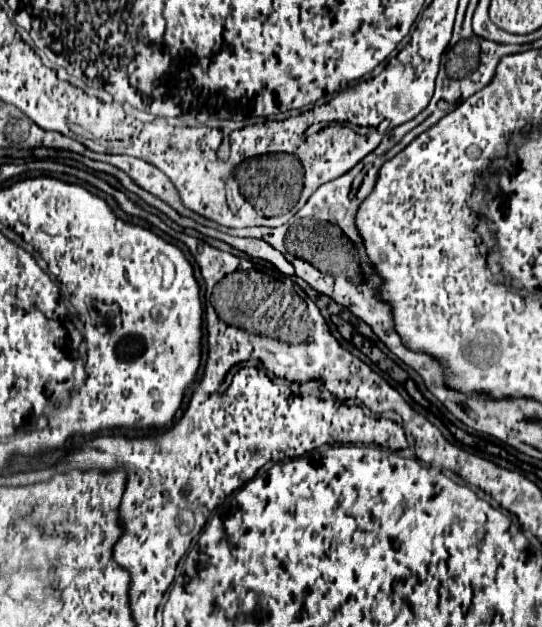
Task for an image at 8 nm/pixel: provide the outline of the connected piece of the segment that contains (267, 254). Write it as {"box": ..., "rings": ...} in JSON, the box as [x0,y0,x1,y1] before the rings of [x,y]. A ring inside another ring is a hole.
{"box":[196,224,294,276],"rings":[[[196,224],[196,230],[202,232],[204,236],[212,236],[212,238],[218,238],[226,244],[230,244],[232,248],[240,250],[240,252],[246,252],[248,256],[252,258],[262,258],[270,264],[274,264],[284,276],[292,276],[294,274],[294,268],[288,266],[288,260],[284,260],[284,256],[280,252],[276,252],[276,248],[272,248],[270,244],[264,244],[264,240],[254,240],[254,238],[234,238],[234,236],[228,236],[228,234],[222,234],[214,228],[206,228],[206,226],[200,226]]]}

